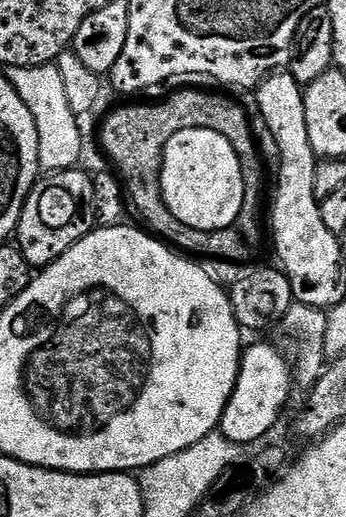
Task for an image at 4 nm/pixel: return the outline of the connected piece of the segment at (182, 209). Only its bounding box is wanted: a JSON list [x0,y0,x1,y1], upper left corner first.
[160,129,244,231]

